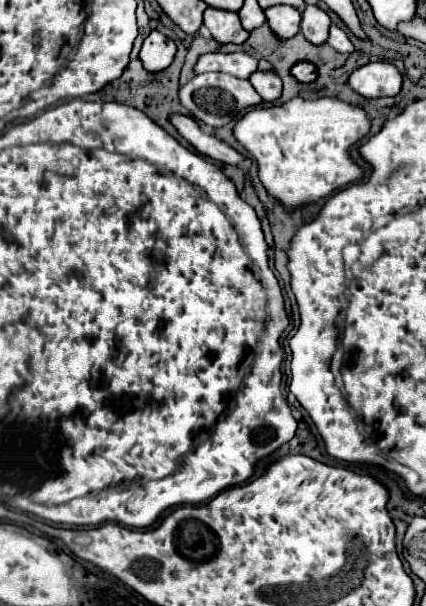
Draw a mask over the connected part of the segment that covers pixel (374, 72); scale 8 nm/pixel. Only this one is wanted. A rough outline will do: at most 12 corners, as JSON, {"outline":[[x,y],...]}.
{"outline":[[387,60],[355,70],[349,84],[365,98],[395,96],[401,72]]}

